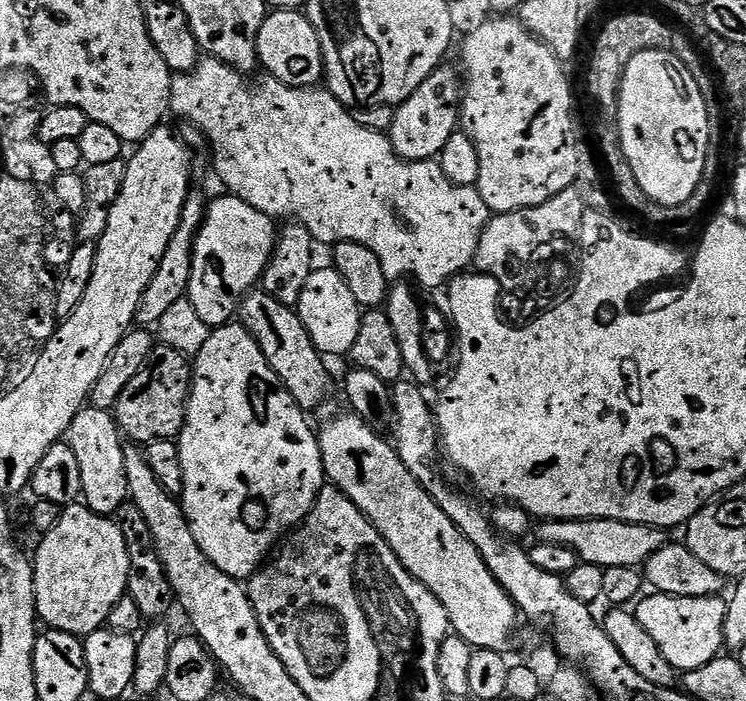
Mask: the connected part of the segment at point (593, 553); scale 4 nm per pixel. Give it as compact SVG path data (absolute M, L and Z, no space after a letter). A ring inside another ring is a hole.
M545 520L539 525L539 539L546 544L557 544L574 550L574 554L586 564L599 568L610 566L630 566L640 568L658 549L666 543L666 536L661 529L651 528L649 524L627 524L624 520Z

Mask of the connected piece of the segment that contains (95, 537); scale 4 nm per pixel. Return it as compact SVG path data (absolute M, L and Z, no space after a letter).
M77 502L69 504L63 509L58 518L58 526L54 526L54 530L43 533L40 545L36 548L36 556L34 552L34 594L36 595L36 615L41 621L44 620L49 629L57 632L69 632L71 636L79 636L87 638L91 632L96 632L100 628L105 627L110 618L110 610L114 610L114 602L118 602L118 598L126 595L128 590L128 575L130 574L130 558L126 554L126 542L122 539L122 530L117 526L115 519L107 516L100 516L96 512L91 512L83 503Z

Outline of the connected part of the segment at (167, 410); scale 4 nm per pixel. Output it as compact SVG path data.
M161 342L153 347L142 370L138 370L138 374L134 374L119 392L114 409L117 425L129 441L147 446L155 440L176 440L179 437L184 428L188 395L192 392L193 367L193 361L178 350Z

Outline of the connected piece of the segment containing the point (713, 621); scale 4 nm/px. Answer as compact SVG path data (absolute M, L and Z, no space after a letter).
M663 594L645 595L635 605L638 622L654 638L658 650L666 654L666 662L683 674L706 666L715 660L724 648L724 623L726 622L727 603L720 596L666 596Z

